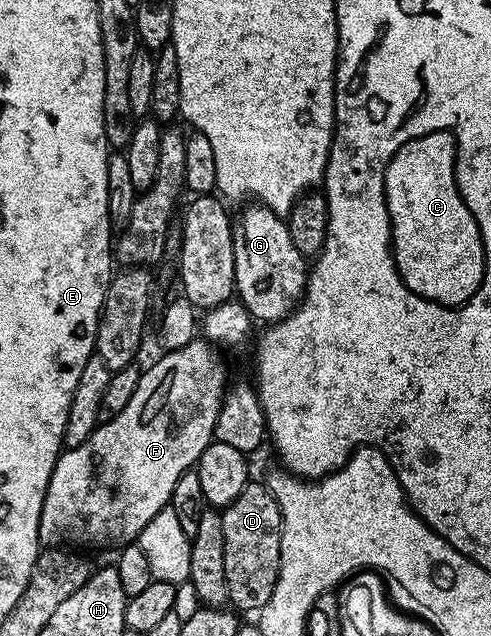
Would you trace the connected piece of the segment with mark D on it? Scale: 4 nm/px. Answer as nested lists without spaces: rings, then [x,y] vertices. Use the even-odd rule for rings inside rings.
[[[250,481],[235,500],[221,508],[220,514],[224,525],[224,581],[228,585],[229,602],[235,603],[233,606],[239,612],[261,612],[262,607],[268,605],[268,597],[272,597],[272,589],[276,589],[276,581],[282,564],[280,561],[280,541],[282,540],[280,505],[265,482]]]

